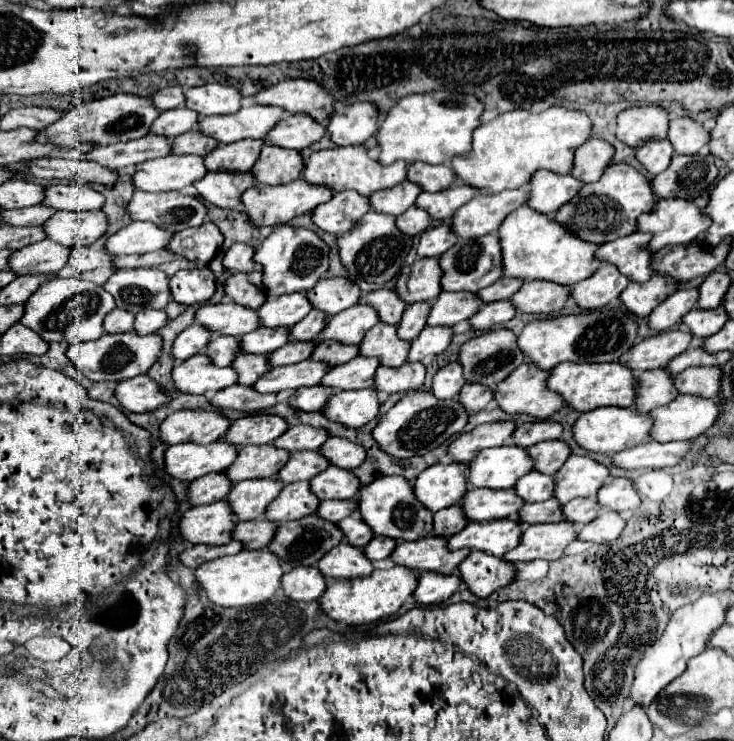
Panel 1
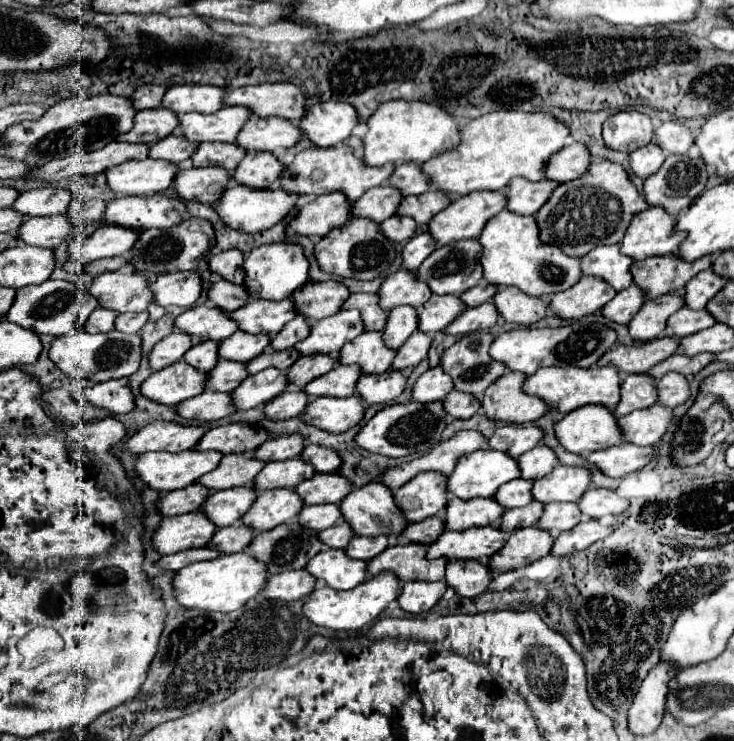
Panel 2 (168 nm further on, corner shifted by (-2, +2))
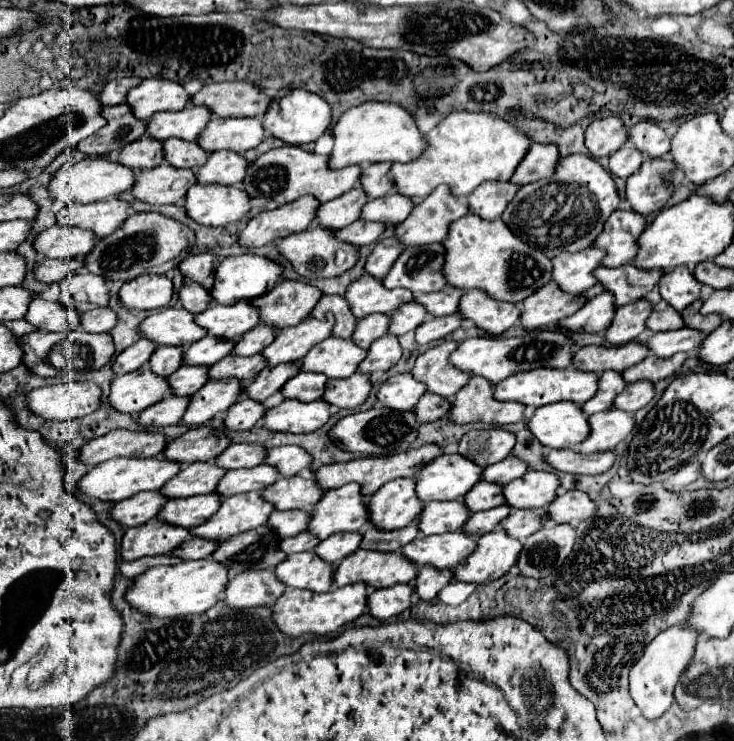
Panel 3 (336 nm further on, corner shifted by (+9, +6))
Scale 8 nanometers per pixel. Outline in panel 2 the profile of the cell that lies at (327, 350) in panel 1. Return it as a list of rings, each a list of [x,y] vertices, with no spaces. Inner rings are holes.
[[[313,354],[313,356],[301,356],[287,372],[289,382],[295,386],[305,386],[317,376],[323,376],[325,372],[331,372],[337,366],[335,356],[327,354]]]

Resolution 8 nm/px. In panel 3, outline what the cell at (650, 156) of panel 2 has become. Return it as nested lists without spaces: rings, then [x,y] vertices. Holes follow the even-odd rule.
[[[622,146],[620,150],[616,150],[616,152],[610,156],[608,168],[610,168],[610,172],[612,172],[614,176],[626,180],[628,176],[632,176],[632,174],[640,168],[642,160],[644,160],[644,156],[642,156],[634,146]]]

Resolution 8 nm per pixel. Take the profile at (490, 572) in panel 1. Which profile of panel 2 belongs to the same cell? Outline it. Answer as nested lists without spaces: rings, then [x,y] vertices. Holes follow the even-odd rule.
[[[449,562],[445,580],[451,588],[455,588],[457,594],[475,598],[483,592],[487,592],[493,574],[487,570],[487,564],[481,562]]]

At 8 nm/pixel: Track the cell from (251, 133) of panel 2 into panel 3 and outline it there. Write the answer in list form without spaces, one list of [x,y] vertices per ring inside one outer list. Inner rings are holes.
[[[210,118],[200,136],[196,142],[206,152],[232,150],[244,154],[264,140],[264,128],[258,118]]]

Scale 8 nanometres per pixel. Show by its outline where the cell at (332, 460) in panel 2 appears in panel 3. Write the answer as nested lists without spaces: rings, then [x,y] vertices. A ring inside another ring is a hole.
[[[278,446],[268,450],[268,458],[264,458],[268,466],[276,466],[280,476],[296,476],[302,468],[308,468],[312,458],[300,446]]]

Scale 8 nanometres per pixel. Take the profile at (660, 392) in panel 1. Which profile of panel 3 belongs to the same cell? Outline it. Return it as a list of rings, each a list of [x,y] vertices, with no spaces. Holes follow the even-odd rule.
[[[606,370],[598,376],[598,390],[596,394],[582,406],[584,414],[594,414],[594,412],[602,412],[612,408],[614,398],[626,388],[626,382],[622,380],[622,376],[618,372]]]

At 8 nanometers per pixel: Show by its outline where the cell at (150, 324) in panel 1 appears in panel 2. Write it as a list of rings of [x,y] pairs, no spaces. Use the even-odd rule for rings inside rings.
[[[137,312],[137,314],[119,314],[115,320],[115,330],[125,332],[125,334],[137,334],[149,320],[147,312]]]

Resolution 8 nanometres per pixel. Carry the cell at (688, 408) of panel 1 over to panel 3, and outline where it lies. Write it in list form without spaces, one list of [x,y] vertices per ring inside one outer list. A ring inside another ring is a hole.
[[[610,408],[600,414],[592,414],[588,418],[588,424],[590,424],[590,434],[578,446],[580,454],[612,450],[618,442],[622,442],[632,432],[634,416],[624,410]]]

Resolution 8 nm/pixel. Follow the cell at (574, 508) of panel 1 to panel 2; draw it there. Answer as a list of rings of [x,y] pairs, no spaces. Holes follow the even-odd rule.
[[[553,502],[545,506],[545,512],[539,520],[539,528],[549,530],[553,534],[571,530],[581,522],[583,514],[579,510],[577,502]]]

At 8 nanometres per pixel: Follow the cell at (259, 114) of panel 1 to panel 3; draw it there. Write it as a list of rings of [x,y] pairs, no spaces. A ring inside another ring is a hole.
[[[188,104],[184,110],[176,112],[160,112],[154,114],[146,122],[146,134],[156,140],[180,138],[180,140],[196,140],[210,120],[210,110],[206,106]]]

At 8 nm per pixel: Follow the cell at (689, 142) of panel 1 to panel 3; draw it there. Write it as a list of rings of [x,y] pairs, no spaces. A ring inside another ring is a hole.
[[[646,120],[638,122],[636,126],[630,128],[628,138],[642,154],[650,158],[664,156],[670,150],[670,138],[656,122],[646,122]]]

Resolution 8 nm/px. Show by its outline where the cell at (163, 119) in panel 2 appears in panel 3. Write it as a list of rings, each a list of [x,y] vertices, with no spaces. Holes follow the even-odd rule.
[[[128,104],[106,106],[102,108],[102,116],[106,118],[106,126],[76,146],[86,156],[106,156],[112,150],[122,150],[144,134],[146,124],[132,114]]]

